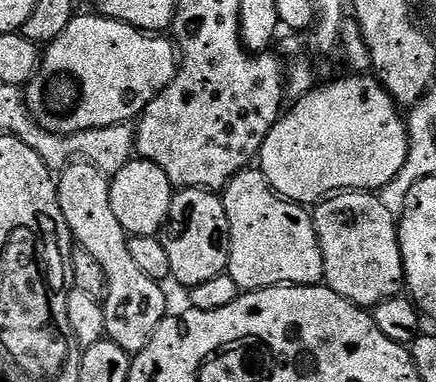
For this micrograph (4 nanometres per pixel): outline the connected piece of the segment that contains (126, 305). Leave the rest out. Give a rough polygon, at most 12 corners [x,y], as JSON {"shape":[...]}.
{"shape":[[80,159],[56,194],[104,272],[107,340],[143,351],[169,312],[130,256],[109,178]]}

